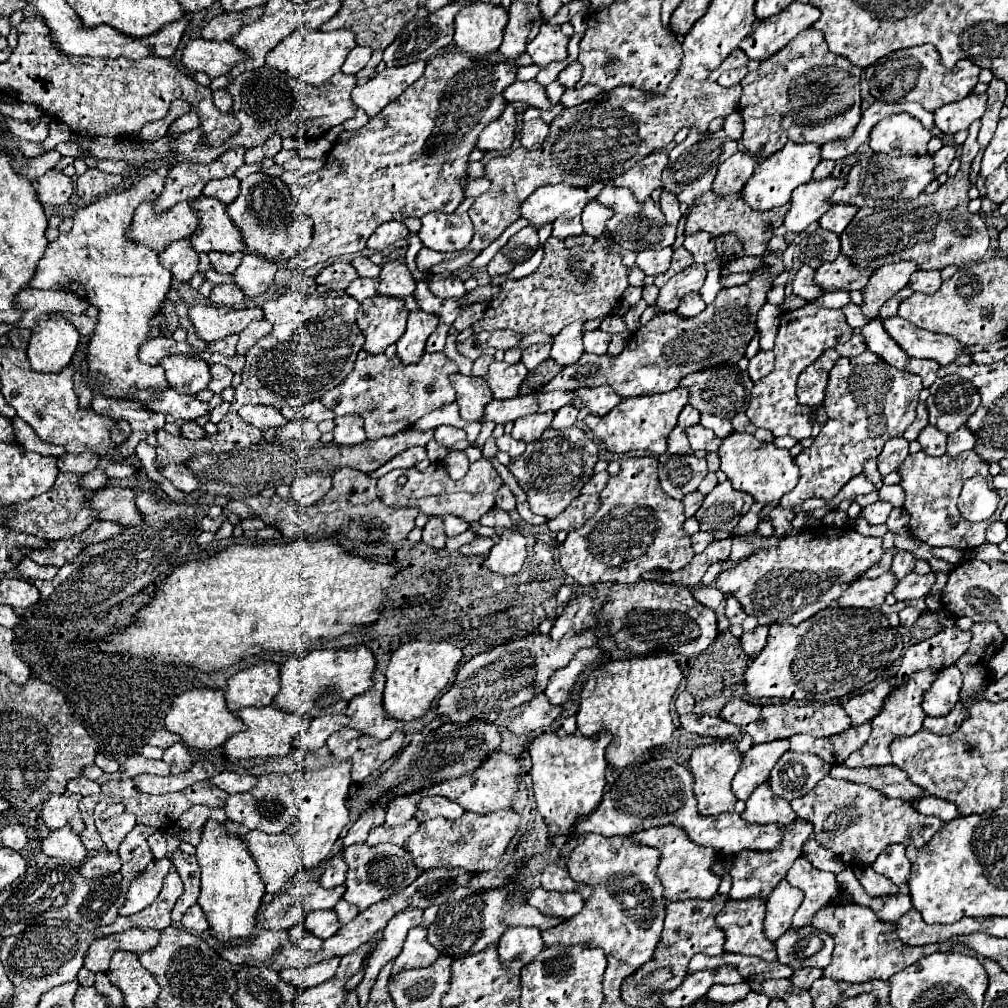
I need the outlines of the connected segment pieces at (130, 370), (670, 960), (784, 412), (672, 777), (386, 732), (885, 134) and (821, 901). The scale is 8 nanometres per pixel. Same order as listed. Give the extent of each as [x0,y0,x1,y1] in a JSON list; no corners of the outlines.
[[28,166,172,398],[640,894,728,986],[746,302,854,440],[572,758,782,854],[346,670,404,740],[870,114,932,156],[786,856,838,928]]

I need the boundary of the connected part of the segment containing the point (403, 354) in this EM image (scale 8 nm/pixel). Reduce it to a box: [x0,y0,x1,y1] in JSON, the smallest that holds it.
[396,310,438,364]

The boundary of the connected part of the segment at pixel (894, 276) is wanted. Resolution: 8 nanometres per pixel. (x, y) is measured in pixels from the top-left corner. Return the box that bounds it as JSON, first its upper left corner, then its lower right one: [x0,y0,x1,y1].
[862,260,920,318]

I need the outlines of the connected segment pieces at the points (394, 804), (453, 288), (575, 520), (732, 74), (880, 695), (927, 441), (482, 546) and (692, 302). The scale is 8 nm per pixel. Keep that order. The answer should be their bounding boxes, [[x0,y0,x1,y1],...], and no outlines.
[[386,796,418,826],[428,272,466,298],[546,496,600,532],[718,62,758,86],[844,680,892,726],[918,424,946,456],[460,536,494,556],[676,292,706,318]]

